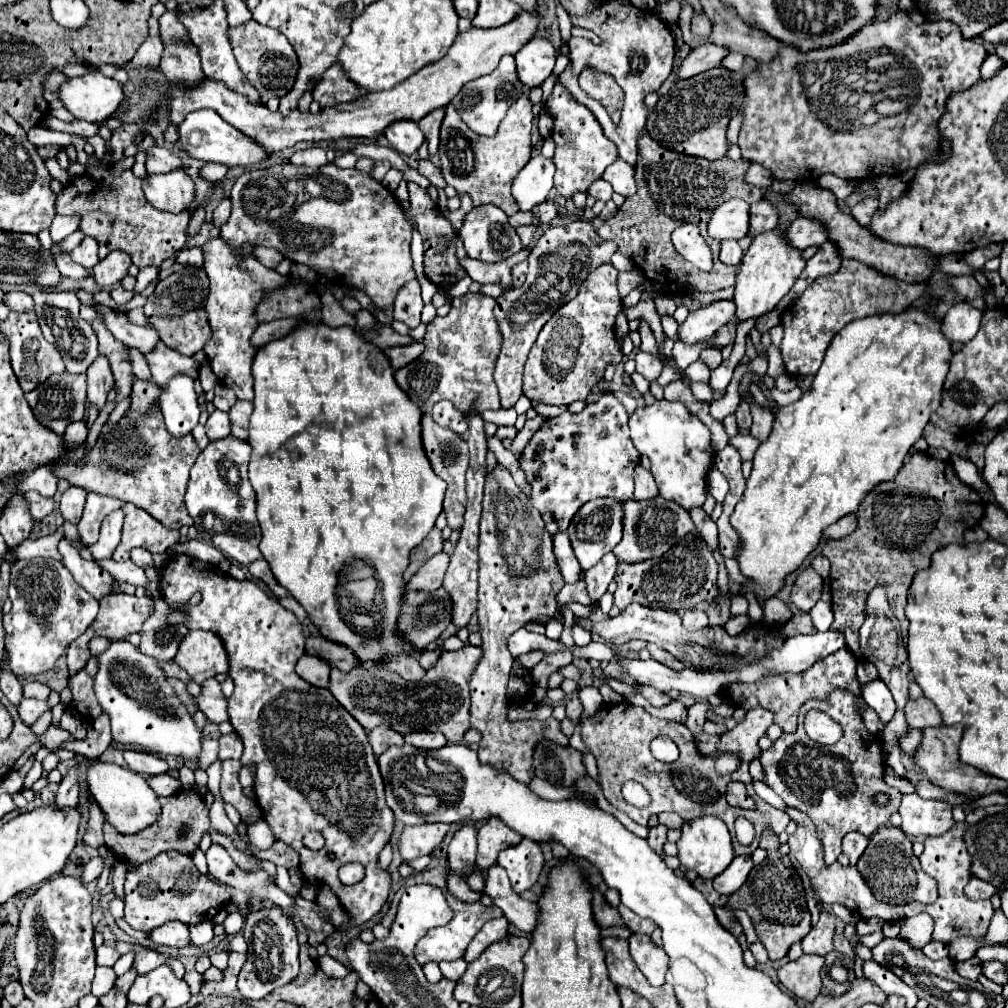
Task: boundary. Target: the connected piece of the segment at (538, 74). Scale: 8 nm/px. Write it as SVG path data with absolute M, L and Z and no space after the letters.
M532 38L516 52L518 78L524 86L540 86L554 70L556 50L546 38Z

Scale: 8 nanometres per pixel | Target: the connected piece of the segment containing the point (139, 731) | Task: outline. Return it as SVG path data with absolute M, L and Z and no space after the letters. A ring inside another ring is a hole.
M112 640L110 648L104 650L102 654L98 654L98 674L94 676L94 692L102 706L102 712L108 714L108 718L110 718L112 740L116 744L136 746L138 750L154 754L158 758L168 758L168 756L172 756L176 760L182 758L182 762L196 760L198 754L202 752L202 732L196 728L196 722L194 722L192 714L188 712L188 708L178 700L172 684L168 684L162 664L156 658L146 656L140 650L136 650L136 646L132 646L130 642ZM142 680L146 680L148 688L134 688L134 686L140 686Z

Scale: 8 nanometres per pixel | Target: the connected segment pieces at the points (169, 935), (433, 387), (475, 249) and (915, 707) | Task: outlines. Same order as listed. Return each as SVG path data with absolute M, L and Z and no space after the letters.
M170 920L164 926L158 926L156 930L150 930L148 940L158 944L158 946L162 946L162 944L164 946L174 946L174 948L192 946L188 926L184 922L176 922L176 920Z
M472 292L454 298L450 312L436 316L428 324L424 354L416 362L396 370L394 378L398 386L422 410L428 410L428 406L440 400L450 400L460 412L468 412L470 408L480 412L502 408L493 378L496 354L500 352L500 332L492 314L494 304L494 298Z
M494 204L472 208L458 232L470 258L482 262L500 262L522 250L516 228L508 224L508 216Z
M924 696L918 698L918 700L908 700L904 712L906 712L906 722L908 722L910 728L924 730L924 728L930 728L930 726L942 726L940 712Z

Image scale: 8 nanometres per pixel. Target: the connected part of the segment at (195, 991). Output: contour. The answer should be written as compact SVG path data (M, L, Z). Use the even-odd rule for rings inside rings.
M192 970L192 972L188 972L188 974L184 976L184 980L186 980L186 984L190 986L190 994L192 994L192 996L198 996L198 994L200 994L200 988L202 988L202 984L204 984L202 974L198 974L196 970Z

